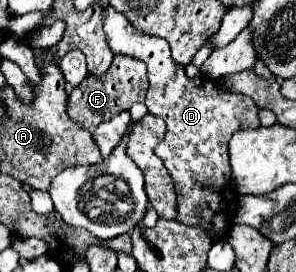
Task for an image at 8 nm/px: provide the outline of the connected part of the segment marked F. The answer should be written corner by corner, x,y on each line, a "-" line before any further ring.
114,55
114,61
110,65
110,69
100,75
88,75
68,97
68,115
82,125
84,129
94,129
96,125
100,125
102,121
108,121
112,117
116,117
122,111
128,111
132,107
132,103
144,103
148,91
148,77
146,77
146,67
142,61
138,59
130,59
126,55

